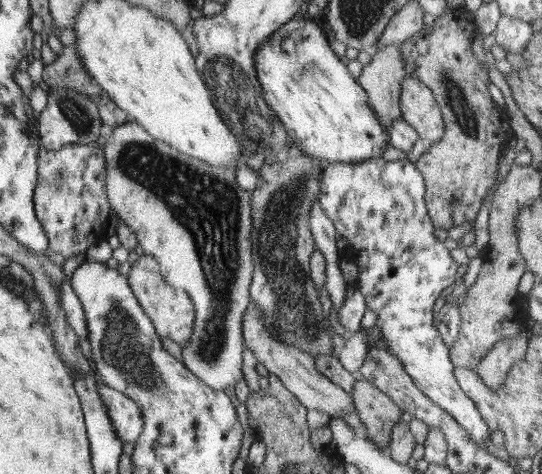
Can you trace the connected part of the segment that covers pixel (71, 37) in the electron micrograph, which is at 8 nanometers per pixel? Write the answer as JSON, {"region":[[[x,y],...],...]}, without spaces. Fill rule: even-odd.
{"region":[[[52,19],[53,32],[61,41],[61,53],[54,59],[52,64],[44,64],[43,80],[53,87],[73,88],[90,98],[96,99],[104,92],[103,88],[96,82],[90,73],[83,67],[81,58],[77,53],[76,31],[57,28]]]}

